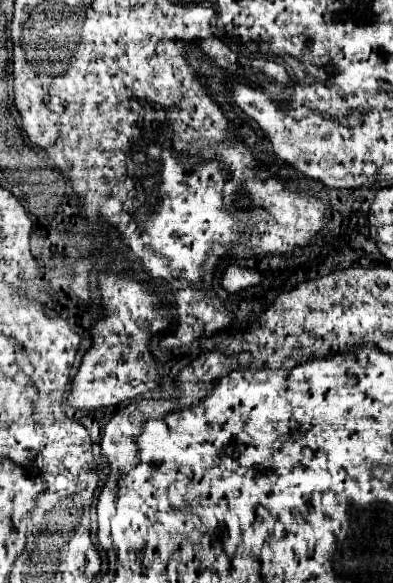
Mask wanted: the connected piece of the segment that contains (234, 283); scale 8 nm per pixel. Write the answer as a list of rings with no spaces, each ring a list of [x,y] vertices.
[[[229,265],[225,275],[223,275],[223,287],[231,293],[249,287],[249,285],[257,285],[261,281],[261,273],[257,269],[249,269],[249,267],[239,267],[239,265]]]

